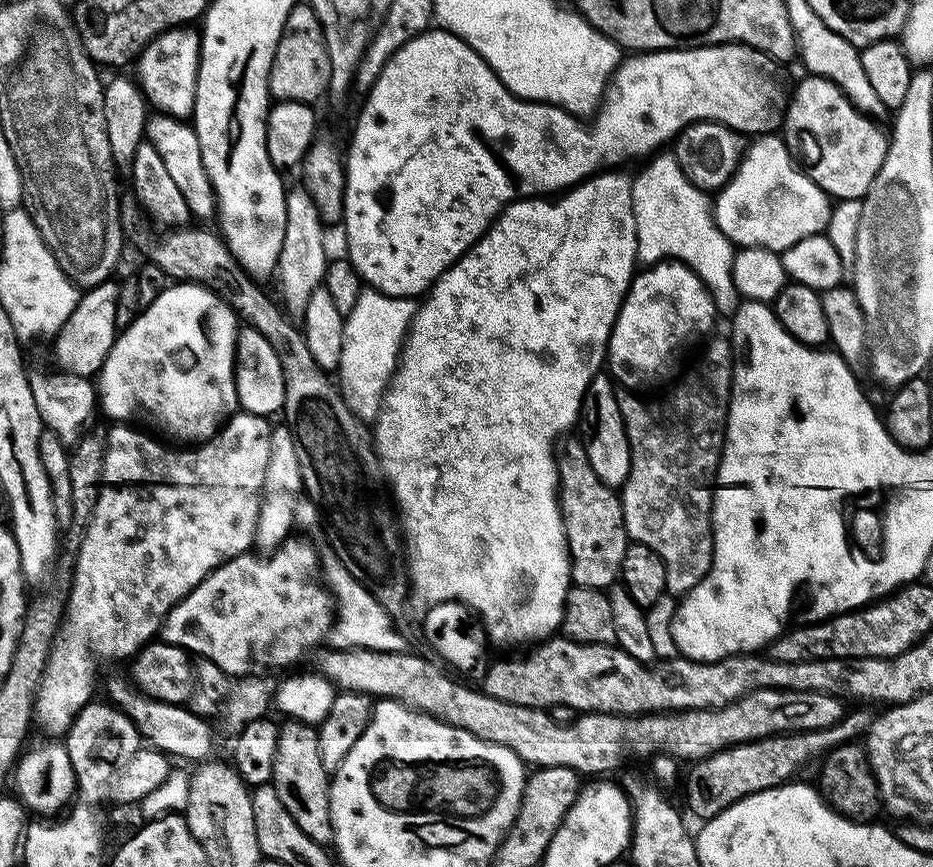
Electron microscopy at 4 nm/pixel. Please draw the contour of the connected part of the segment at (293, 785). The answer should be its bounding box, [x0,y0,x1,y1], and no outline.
[270,718,332,846]

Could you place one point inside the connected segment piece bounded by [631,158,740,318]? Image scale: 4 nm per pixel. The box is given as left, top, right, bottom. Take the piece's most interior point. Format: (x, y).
(673, 221)

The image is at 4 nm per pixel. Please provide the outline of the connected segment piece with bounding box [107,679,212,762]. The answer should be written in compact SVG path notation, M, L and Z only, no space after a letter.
M127 679L124 680L109 682L107 699L133 720L141 737L150 742L152 748L159 749L172 758L181 756L184 760L196 760L195 762L204 762L211 757L208 755L212 752L212 732L208 729L207 719L196 716L187 707L151 700L149 696L137 692Z

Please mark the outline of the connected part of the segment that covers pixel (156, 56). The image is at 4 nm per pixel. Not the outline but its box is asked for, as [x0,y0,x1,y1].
[135,26,201,118]

